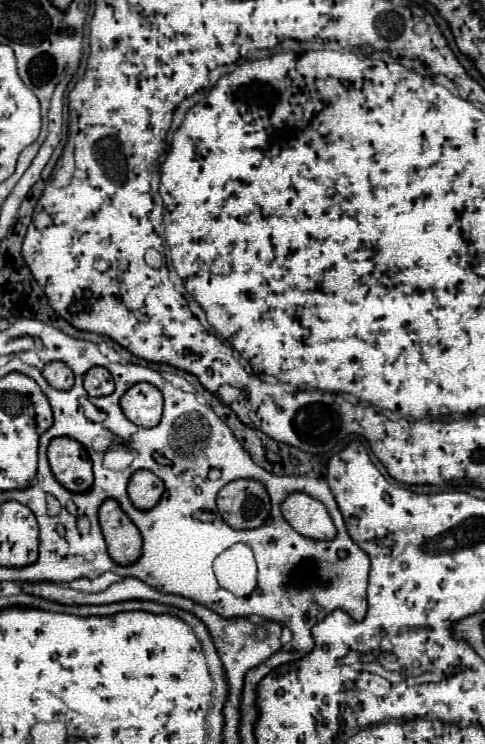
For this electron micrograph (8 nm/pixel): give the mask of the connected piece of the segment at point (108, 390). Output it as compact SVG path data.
M93 367L85 375L85 391L91 397L105 397L111 395L115 389L113 377L105 367Z

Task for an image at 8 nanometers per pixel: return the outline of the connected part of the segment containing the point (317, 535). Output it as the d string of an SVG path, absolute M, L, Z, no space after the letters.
M305 493L289 495L281 503L281 513L287 519L287 523L305 537L325 541L333 539L337 533L327 507Z

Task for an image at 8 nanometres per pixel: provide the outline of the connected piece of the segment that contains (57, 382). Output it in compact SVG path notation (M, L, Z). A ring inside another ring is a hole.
M53 361L53 363L47 363L43 367L43 377L47 379L47 383L55 389L61 389L61 391L69 391L73 387L73 371L61 363L61 361Z

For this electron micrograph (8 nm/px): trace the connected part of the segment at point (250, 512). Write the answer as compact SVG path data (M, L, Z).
M235 479L219 491L217 509L229 527L255 529L265 523L271 503L263 483Z

